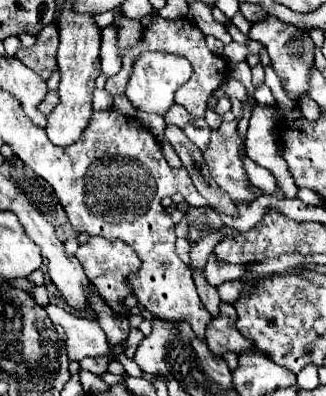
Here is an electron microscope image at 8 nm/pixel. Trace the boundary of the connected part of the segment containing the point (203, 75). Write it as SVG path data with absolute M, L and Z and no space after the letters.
M153 16L151 24L143 30L143 36L141 36L139 44L123 54L123 68L121 68L119 74L115 74L115 76L111 76L111 78L107 80L105 90L107 90L111 96L123 94L123 92L125 92L125 86L127 86L127 82L129 82L129 78L131 78L133 62L135 62L143 52L151 52L151 50L153 50L153 52L173 52L173 54L177 54L177 56L185 56L185 58L193 64L193 76L191 76L191 80L189 80L185 86L181 86L181 88L175 92L175 102L181 104L191 116L203 118L203 116L205 116L205 110L207 110L207 100L213 96L213 92L215 92L215 90L223 84L223 80L227 78L227 76L219 76L221 72L227 70L227 62L225 62L221 56L213 54L213 52L205 46L203 32L201 32L197 26L193 26L189 18L165 20L165 18L161 18L161 16Z

